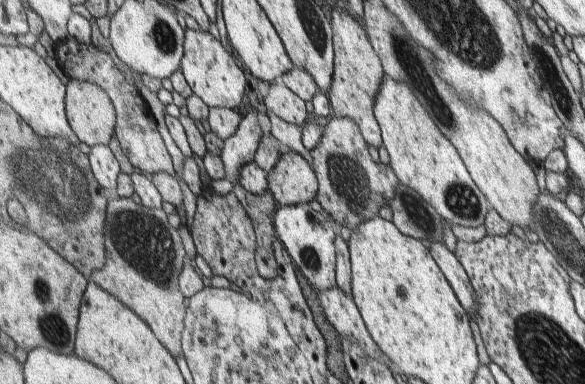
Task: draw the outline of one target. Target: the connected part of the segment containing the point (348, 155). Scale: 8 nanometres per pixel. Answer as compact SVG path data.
M332 117L323 128L321 141L312 150L312 157L319 185L316 200L326 215L350 230L378 217L379 209L389 206L402 185L390 164L385 165L371 157L369 145L361 135L361 127L353 119Z

